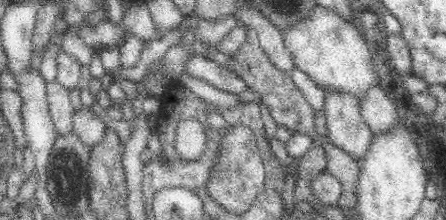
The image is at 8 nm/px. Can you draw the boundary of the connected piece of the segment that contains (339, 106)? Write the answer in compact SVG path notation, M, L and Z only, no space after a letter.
M324 89L324 92L323 112L327 118L326 137L329 144L360 162L365 157L374 134L361 118L358 98L351 93L340 93L333 89Z

